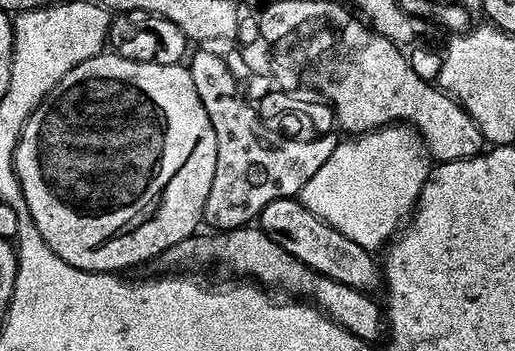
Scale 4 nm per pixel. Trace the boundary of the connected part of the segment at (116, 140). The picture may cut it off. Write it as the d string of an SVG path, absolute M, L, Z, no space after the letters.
M111 51L86 59L86 63L78 63L74 71L62 75L62 83L55 85L42 104L28 116L16 148L16 174L18 183L22 183L22 195L26 195L27 216L32 216L29 217L30 224L36 228L38 235L42 235L58 259L66 259L70 267L95 273L119 274L143 261L155 262L161 253L174 247L174 243L182 243L182 239L193 236L204 219L206 195L210 195L210 183L214 183L215 162L214 127L210 127L210 115L206 115L206 107L202 107L202 99L198 99L198 90L194 87L194 79L190 79L188 68L183 64L138 63Z

